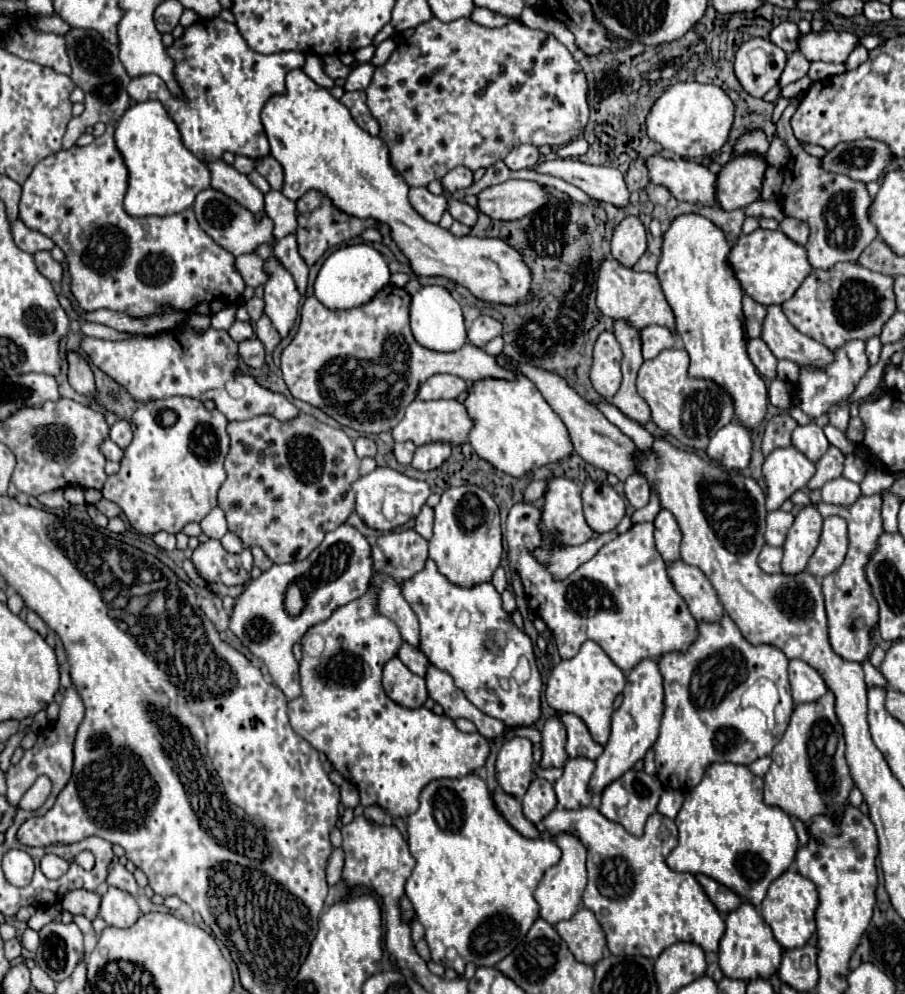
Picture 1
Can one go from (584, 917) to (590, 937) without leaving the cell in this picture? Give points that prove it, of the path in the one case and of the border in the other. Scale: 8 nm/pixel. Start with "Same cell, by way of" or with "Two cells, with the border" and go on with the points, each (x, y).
Same cell, by way of (588, 927)

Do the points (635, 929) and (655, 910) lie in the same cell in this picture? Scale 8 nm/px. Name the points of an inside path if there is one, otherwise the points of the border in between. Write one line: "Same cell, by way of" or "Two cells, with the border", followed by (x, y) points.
Same cell, by way of (636, 918)

